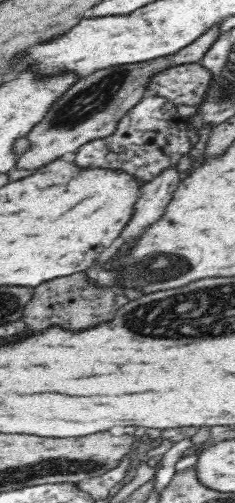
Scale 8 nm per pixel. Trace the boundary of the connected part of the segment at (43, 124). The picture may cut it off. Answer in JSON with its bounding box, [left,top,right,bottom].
[16,26,219,170]

